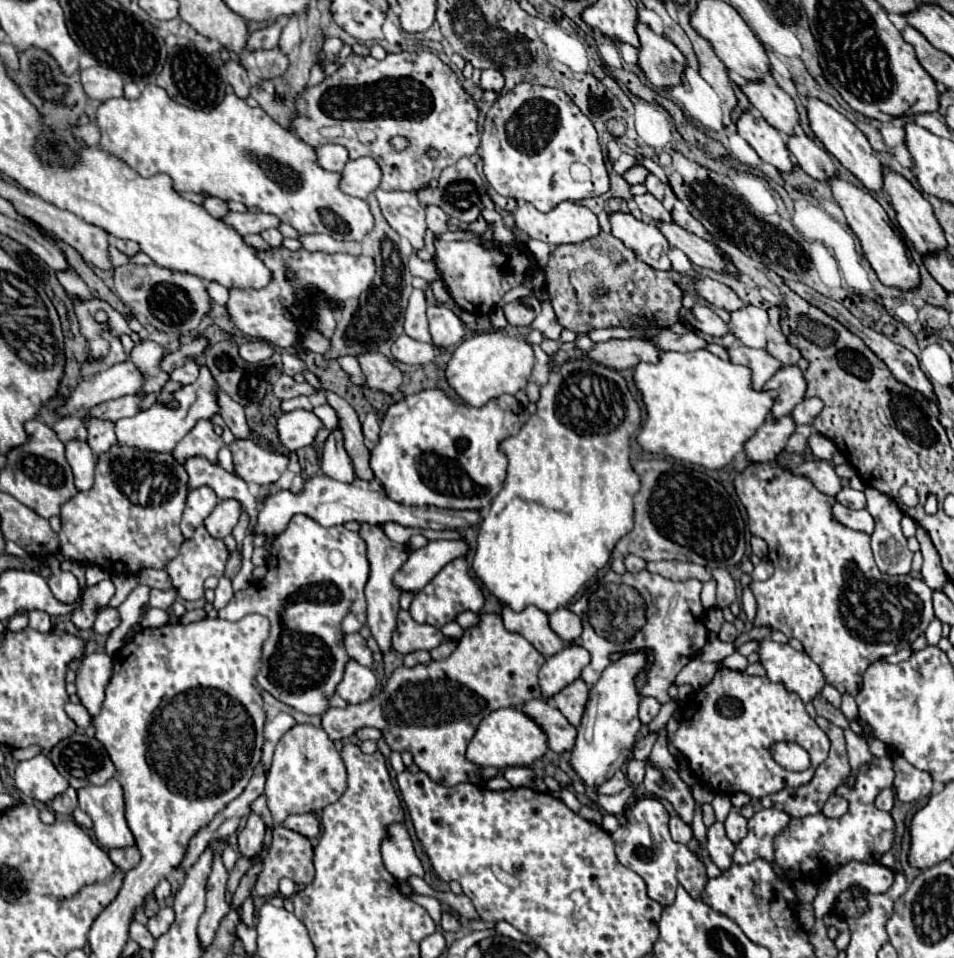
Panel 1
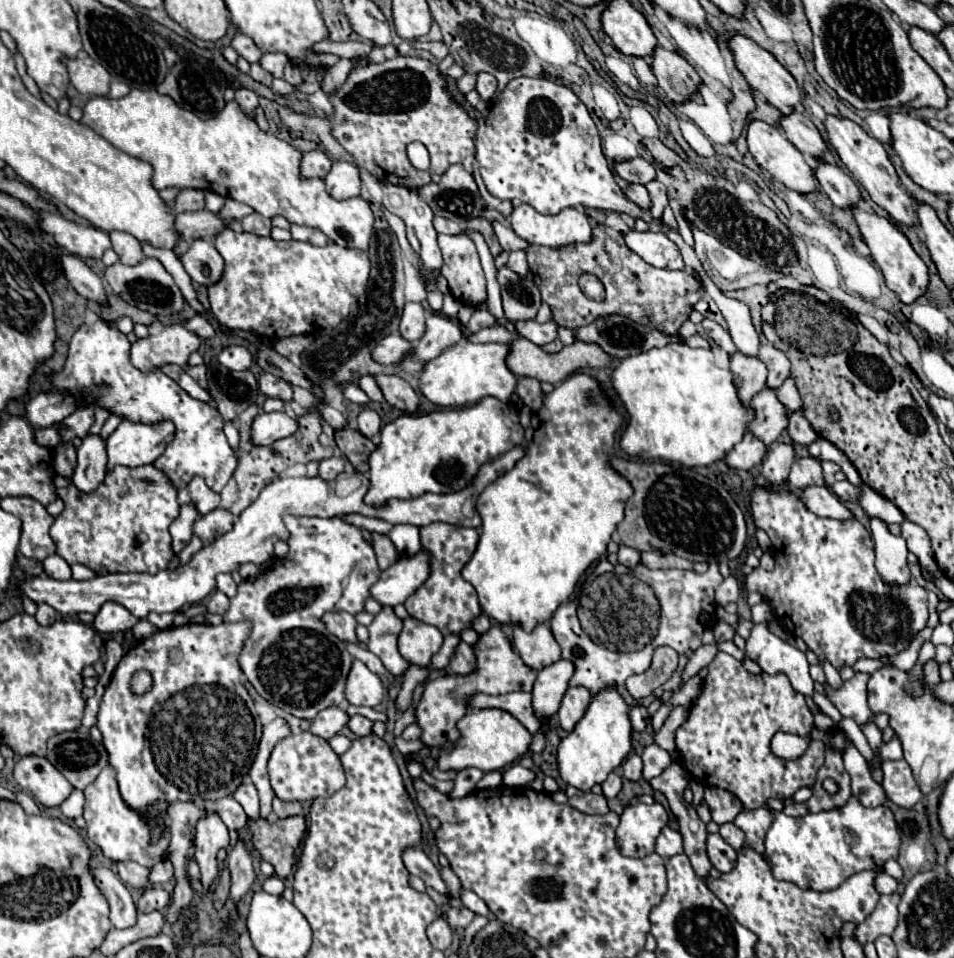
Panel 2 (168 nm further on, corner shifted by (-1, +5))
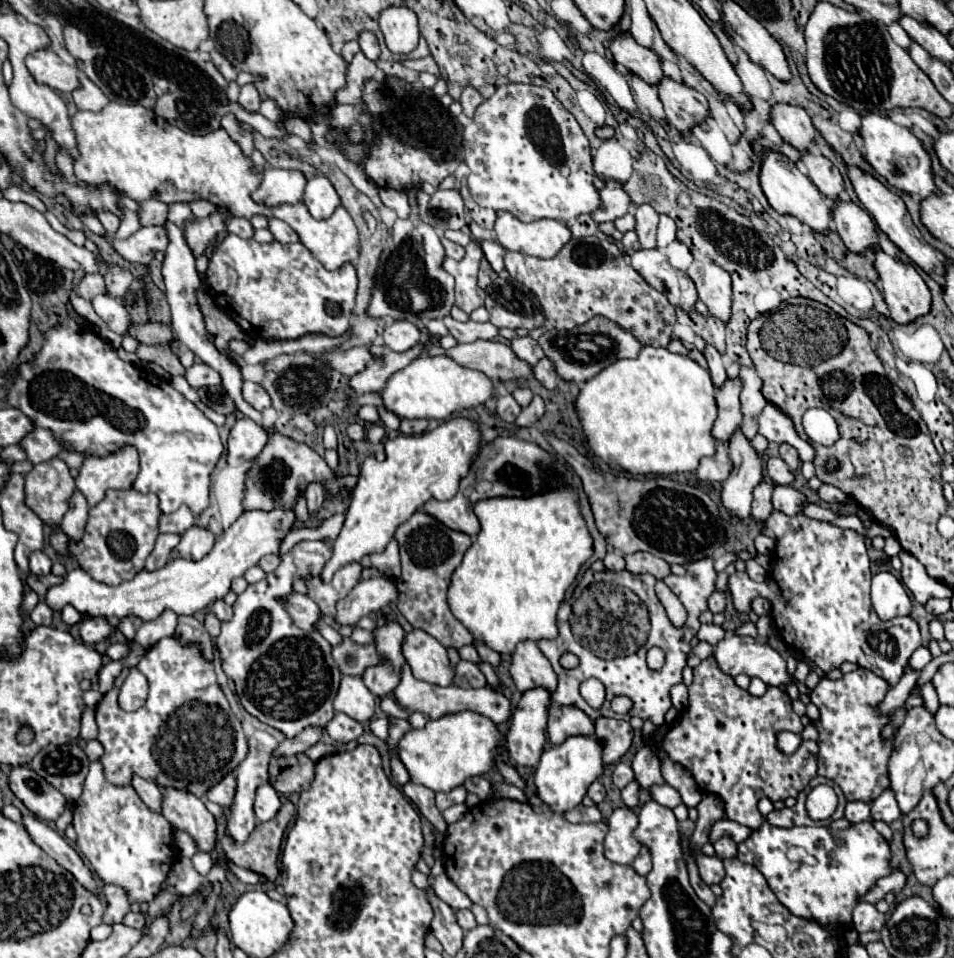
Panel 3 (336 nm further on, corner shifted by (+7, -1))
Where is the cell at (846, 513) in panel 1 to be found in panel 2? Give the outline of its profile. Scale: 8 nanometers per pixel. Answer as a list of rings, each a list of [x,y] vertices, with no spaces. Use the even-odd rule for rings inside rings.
[[[807,486],[801,492],[801,502],[817,516],[847,520],[853,514],[843,506],[843,502],[827,486]]]

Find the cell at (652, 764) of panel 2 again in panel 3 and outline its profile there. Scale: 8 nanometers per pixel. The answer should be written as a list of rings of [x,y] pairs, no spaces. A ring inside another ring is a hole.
[[[633,780],[629,782],[623,790],[621,790],[621,798],[629,808],[637,808],[639,806],[639,782]]]

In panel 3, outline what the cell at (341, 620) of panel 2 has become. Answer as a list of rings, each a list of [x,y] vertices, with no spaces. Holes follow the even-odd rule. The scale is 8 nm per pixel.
[[[289,594],[285,600],[293,622],[303,630],[315,630],[315,624],[321,622],[319,606],[305,594]]]

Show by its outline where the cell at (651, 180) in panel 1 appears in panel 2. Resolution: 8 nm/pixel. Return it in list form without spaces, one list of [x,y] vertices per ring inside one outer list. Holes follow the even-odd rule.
[[[651,180],[645,188],[647,188],[649,196],[651,196],[651,208],[649,208],[649,214],[655,216],[655,218],[661,218],[665,206],[669,204],[669,200],[667,200],[667,190],[665,190],[663,184],[659,184],[657,180]]]

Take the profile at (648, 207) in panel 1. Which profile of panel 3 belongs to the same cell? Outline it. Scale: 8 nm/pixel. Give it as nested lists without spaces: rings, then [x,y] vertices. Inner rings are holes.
[[[603,188],[603,190],[599,190],[599,194],[601,194],[603,204],[599,210],[595,210],[591,214],[597,222],[617,220],[629,212],[631,198],[623,188]]]

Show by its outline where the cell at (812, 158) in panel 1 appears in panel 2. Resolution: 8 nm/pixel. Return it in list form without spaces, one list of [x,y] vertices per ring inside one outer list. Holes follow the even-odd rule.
[[[823,162],[815,170],[821,190],[831,198],[837,208],[853,210],[861,202],[861,192],[855,180],[851,180],[839,166]]]

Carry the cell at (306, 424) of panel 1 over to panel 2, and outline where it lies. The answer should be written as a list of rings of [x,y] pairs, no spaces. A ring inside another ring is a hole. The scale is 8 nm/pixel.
[[[269,412],[255,416],[251,424],[251,442],[255,446],[269,446],[275,440],[287,438],[297,430],[297,420],[285,416],[283,412]]]

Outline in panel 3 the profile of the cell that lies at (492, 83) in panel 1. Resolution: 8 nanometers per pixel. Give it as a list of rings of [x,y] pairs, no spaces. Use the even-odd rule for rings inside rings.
[[[467,86],[467,88],[463,90],[459,102],[461,102],[461,106],[463,106],[463,112],[465,112],[467,116],[473,116],[475,108],[483,102],[483,96],[481,96],[479,90],[475,90],[473,86]]]

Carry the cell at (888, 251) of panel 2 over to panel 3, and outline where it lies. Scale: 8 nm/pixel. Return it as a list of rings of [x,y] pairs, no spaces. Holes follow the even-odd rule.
[[[879,246],[873,248],[873,256],[875,256],[873,268],[879,274],[879,286],[881,286],[885,302],[887,302],[887,308],[891,312],[891,318],[899,324],[909,324],[917,316],[927,314],[931,308],[931,292],[929,292],[925,280],[921,278],[921,274],[917,272],[917,268],[909,262],[901,262],[901,260],[885,254]]]

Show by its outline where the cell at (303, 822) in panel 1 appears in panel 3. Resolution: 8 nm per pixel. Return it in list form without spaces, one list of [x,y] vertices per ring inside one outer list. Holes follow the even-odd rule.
[[[265,784],[257,788],[257,798],[255,798],[255,816],[259,822],[267,822],[275,818],[275,814],[281,810],[281,800],[279,794],[273,790],[271,784]]]

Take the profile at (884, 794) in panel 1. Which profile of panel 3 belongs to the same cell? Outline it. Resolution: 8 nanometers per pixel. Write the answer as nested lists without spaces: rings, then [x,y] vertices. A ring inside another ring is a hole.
[[[847,802],[847,808],[845,808],[845,818],[853,824],[857,822],[863,822],[863,820],[869,820],[871,818],[871,808],[867,802]]]

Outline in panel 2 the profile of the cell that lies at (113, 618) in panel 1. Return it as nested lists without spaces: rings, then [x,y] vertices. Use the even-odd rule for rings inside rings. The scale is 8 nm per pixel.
[[[117,602],[103,604],[103,608],[97,612],[95,622],[93,622],[95,630],[101,634],[125,632],[125,630],[131,630],[135,624],[137,624],[137,618]]]

